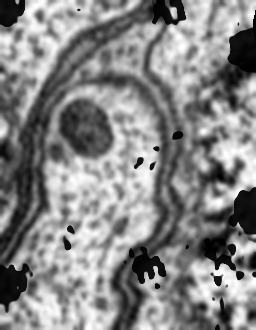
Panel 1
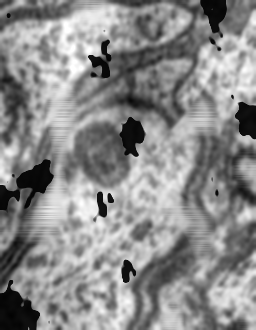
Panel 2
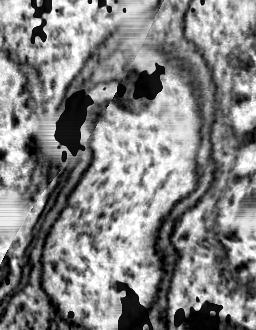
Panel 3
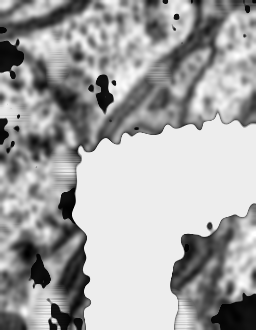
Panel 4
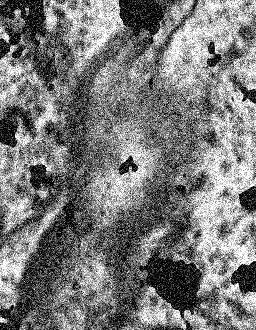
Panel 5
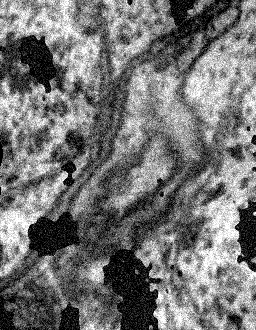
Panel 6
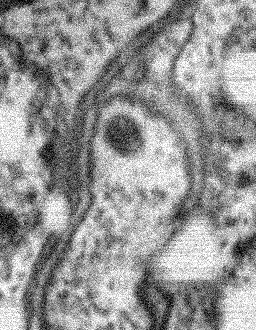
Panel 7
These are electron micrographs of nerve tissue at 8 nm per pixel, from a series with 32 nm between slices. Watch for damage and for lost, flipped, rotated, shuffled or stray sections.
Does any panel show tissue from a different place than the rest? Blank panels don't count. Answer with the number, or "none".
none

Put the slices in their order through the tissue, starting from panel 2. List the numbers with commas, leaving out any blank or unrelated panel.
2, 1, 3, 7, 4, 5, 6

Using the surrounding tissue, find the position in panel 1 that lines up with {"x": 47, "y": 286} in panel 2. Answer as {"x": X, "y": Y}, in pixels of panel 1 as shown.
{"x": 47, "y": 264}

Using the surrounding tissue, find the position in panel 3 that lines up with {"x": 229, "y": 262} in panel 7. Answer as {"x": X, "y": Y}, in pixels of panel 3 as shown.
{"x": 233, "y": 219}

